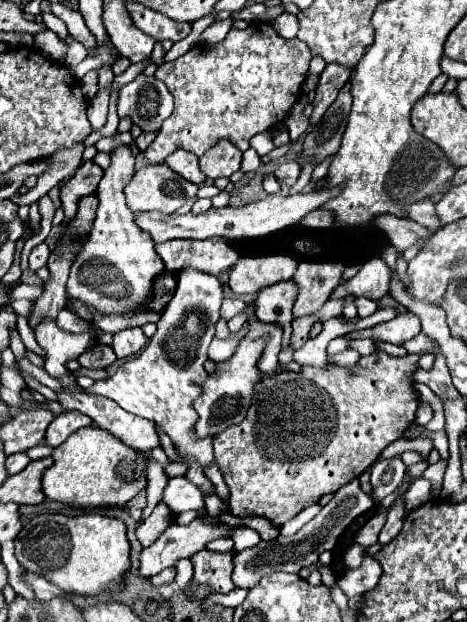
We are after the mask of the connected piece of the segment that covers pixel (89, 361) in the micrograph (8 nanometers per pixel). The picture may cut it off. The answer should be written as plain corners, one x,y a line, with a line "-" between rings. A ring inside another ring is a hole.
97,343
91,351
83,353
77,361
85,369
103,369
103,367
107,367
107,365
111,365
115,361
115,353
113,353
113,349
109,345

